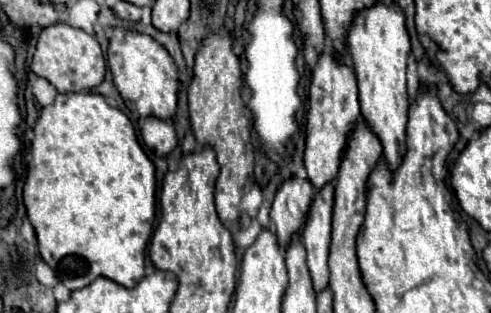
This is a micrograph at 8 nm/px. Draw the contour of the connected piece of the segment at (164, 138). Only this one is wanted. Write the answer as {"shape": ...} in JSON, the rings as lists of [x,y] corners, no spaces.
{"shape":[[[148,117],[142,129],[142,139],[148,149],[152,149],[158,157],[166,157],[176,147],[176,131],[174,125],[156,117]]]}

